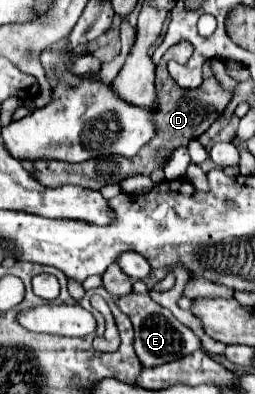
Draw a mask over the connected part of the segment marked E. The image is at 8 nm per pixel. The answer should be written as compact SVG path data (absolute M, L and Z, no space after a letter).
M149 293L145 295L123 295L117 299L119 309L131 319L133 329L135 329L135 353L141 361L143 367L157 367L163 363L169 363L173 359L181 359L197 349L201 349L201 341L193 335L193 331L185 325L181 325L173 313L161 305L157 305Z

